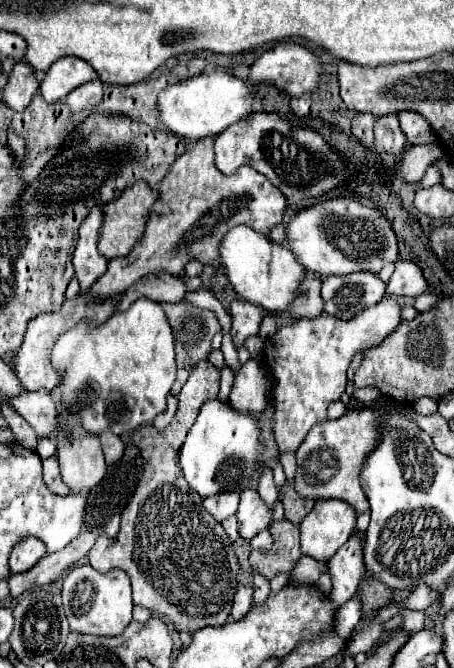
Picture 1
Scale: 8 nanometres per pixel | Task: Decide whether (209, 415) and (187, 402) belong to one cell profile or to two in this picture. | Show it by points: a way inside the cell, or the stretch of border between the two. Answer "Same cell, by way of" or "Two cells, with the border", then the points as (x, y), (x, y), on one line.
Two cells, with the border (179, 461), (181, 445), (184, 443), (189, 429), (194, 425), (200, 408), (208, 400), (217, 399)

